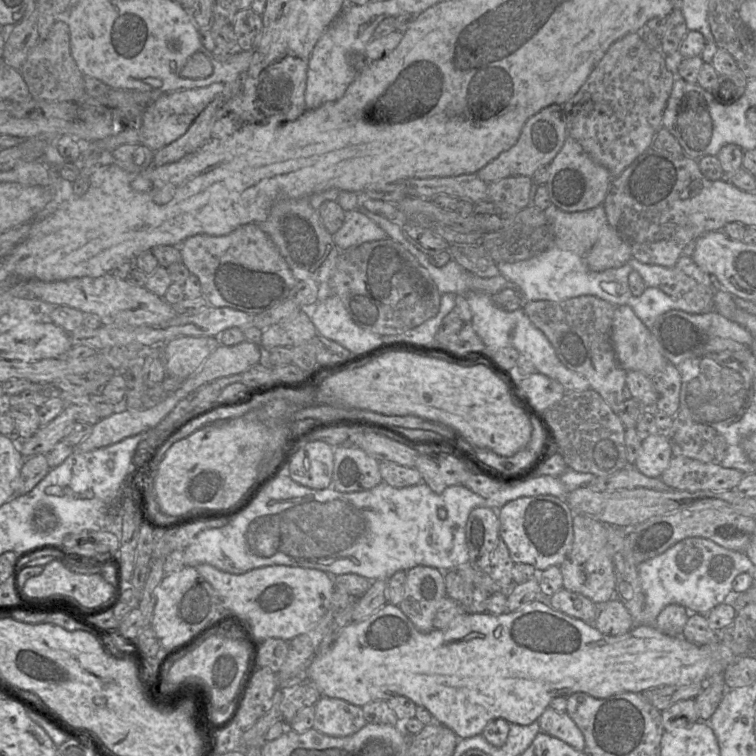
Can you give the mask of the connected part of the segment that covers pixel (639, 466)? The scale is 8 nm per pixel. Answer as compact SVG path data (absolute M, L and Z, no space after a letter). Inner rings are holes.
M659 432L642 440L634 467L647 477L658 478L668 467L672 457L667 437Z

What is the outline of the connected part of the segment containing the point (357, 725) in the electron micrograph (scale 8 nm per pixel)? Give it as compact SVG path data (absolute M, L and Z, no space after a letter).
M321 696L314 711L312 729L332 737L350 736L367 724L361 707L341 699Z

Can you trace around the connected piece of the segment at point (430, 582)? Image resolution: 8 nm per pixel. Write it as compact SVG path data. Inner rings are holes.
M416 566L406 571L404 596L398 607L422 633L434 629L437 609L447 597L443 573L428 566Z

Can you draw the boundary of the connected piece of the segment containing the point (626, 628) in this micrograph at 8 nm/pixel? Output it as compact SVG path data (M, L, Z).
M617 598L599 606L593 625L601 633L609 636L620 636L628 633L633 628L633 618Z

